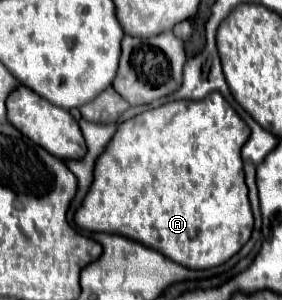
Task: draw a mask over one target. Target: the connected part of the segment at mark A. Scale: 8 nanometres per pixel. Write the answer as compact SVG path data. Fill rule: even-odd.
M219 91L201 101L171 101L121 123L113 143L97 159L93 189L75 213L75 223L85 231L133 237L133 241L141 241L165 257L189 265L189 269L223 265L251 239L253 231L255 219L241 161L241 147L249 135L247 123Z

